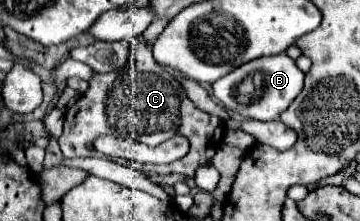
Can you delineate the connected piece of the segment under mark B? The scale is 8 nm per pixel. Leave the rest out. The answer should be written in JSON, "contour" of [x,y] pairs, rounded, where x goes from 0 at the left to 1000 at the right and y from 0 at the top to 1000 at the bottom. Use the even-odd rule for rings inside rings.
{"contour":[[[769,244],[753,262],[714,262],[697,271],[664,308],[653,308],[642,335],[608,353],[592,371],[592,434],[642,507],[703,534],[703,543],[764,543],[775,516],[814,462],[814,443],[842,398],[842,326],[825,308],[819,271],[797,262],[792,244]],[[681,362],[697,362],[703,389],[658,389]]]}

